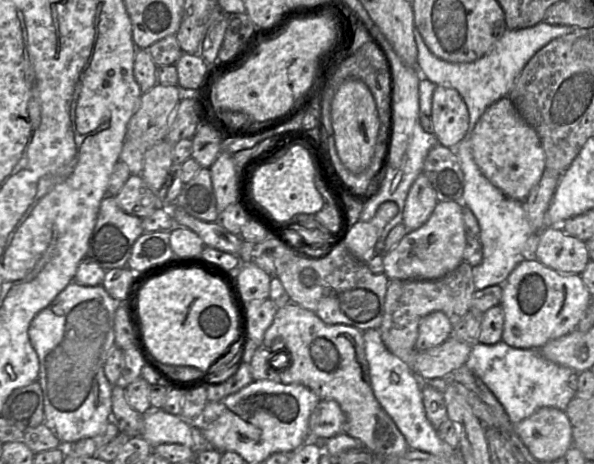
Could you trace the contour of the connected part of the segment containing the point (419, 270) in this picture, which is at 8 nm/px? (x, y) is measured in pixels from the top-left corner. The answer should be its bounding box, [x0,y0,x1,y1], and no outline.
[383,201,467,281]

